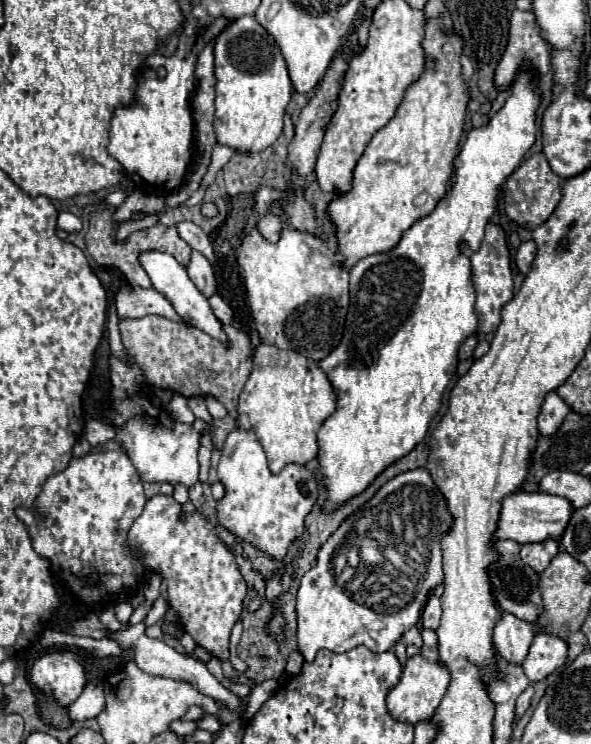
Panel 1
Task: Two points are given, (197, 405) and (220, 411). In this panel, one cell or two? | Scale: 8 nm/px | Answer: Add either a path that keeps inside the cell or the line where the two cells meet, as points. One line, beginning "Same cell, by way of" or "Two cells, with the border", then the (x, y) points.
Two cells, with the border (203, 397), (204, 400), (206, 400), (206, 406), (208, 407), (208, 410), (210, 411), (210, 414), (212, 415), (214, 420)

